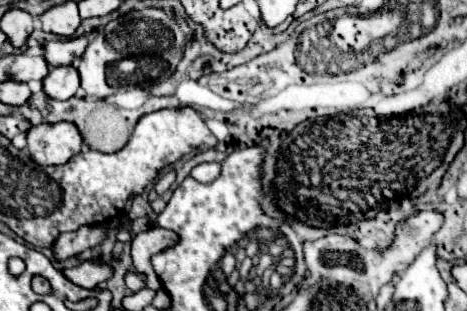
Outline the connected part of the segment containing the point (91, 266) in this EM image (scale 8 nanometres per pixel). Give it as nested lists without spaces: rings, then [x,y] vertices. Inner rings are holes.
[[[83,262],[77,268],[63,270],[63,274],[81,288],[95,288],[99,282],[111,278],[113,268],[110,264],[101,264],[101,262]],[[105,271],[109,275],[105,275]]]

